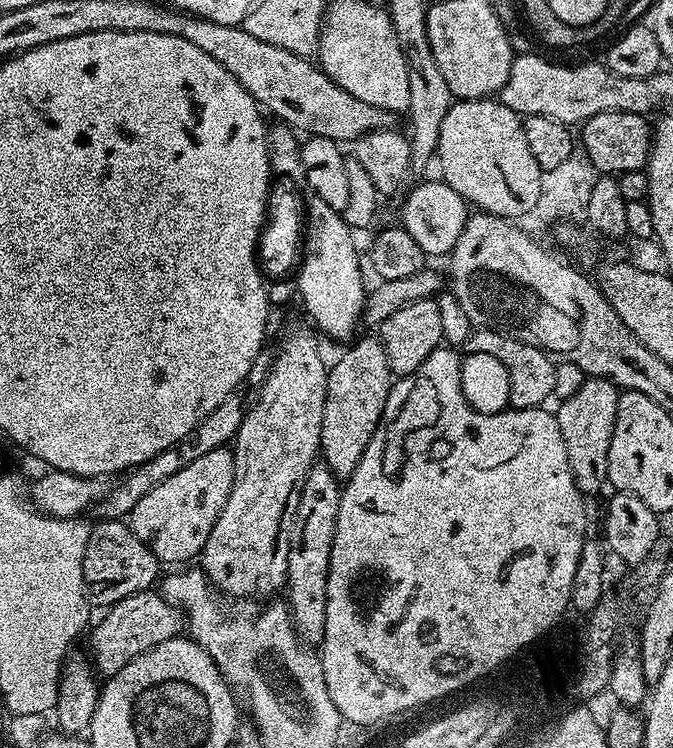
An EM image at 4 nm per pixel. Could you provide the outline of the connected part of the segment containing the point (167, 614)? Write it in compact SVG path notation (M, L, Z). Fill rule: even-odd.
M156 590L130 594L130 598L122 598L101 616L104 617L97 622L96 629L95 624L91 629L93 632L90 660L95 671L104 678L115 676L118 670L122 670L122 666L126 666L134 658L144 655L162 642L181 635L186 624L180 609L175 608Z

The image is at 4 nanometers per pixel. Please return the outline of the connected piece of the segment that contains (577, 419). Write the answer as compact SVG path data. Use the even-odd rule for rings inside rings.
M589 376L582 382L582 386L570 398L559 401L554 415L558 422L558 430L562 430L562 442L566 442L566 454L570 458L570 470L574 474L574 482L585 494L596 492L600 487L605 487L608 479L608 451L610 450L610 438L614 434L614 422L618 414L618 402L621 389L611 384L601 376Z

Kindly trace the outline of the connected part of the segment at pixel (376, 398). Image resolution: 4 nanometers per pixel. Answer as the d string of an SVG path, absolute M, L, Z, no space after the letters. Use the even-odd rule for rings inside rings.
M375 335L362 336L349 343L345 347L349 348L337 358L336 365L333 363L328 369L320 456L338 478L352 476L358 462L362 462L362 454L366 454L366 446L370 438L374 438L374 430L382 418L386 398L394 383L390 362L386 362L386 350L380 339Z

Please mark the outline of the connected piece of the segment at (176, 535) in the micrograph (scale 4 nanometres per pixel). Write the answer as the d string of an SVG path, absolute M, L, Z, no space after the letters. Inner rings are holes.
M225 446L210 450L210 454L202 454L202 458L178 470L178 474L170 474L166 482L158 482L158 486L134 506L126 523L148 545L157 560L165 565L172 564L168 566L187 565L203 552L206 538L210 538L210 530L214 530L214 522L218 522L218 514L222 506L226 506L226 498L230 498L233 486L233 449Z

